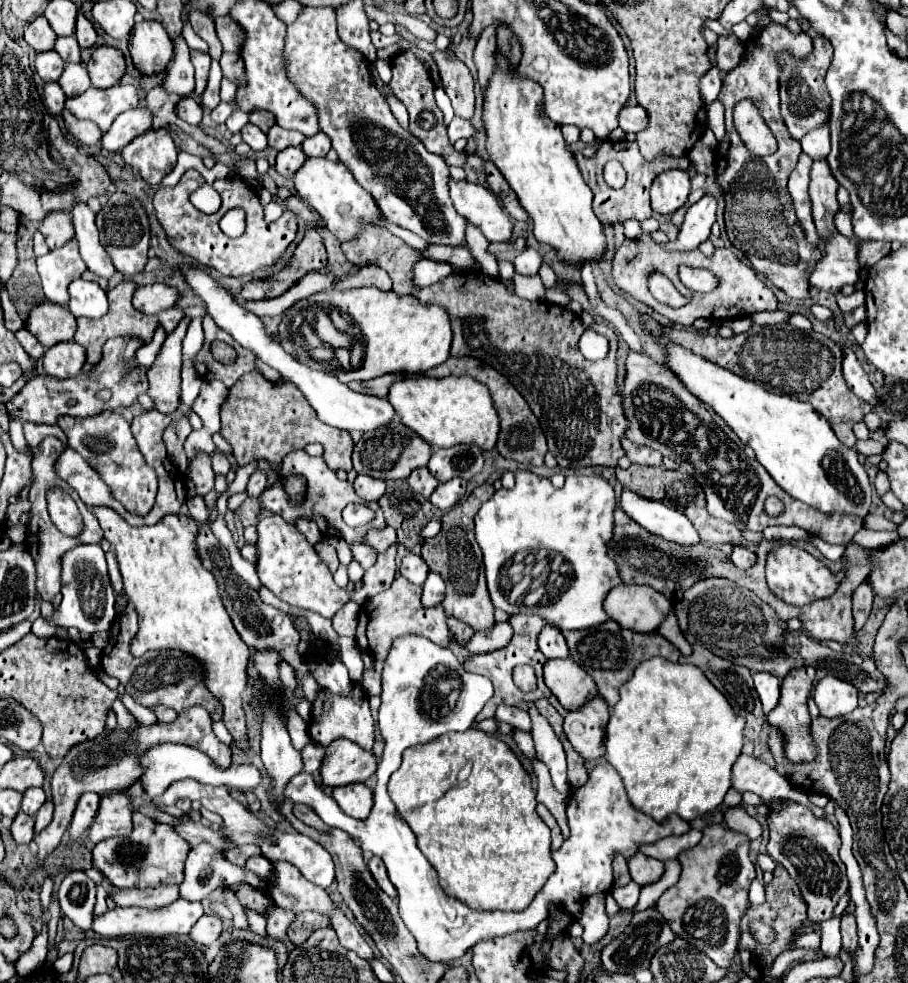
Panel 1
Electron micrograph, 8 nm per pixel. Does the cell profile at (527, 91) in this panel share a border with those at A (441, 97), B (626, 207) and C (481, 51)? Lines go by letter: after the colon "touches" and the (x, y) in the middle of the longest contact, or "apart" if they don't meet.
A: apart
B: touches (589, 188)
C: touches (492, 74)

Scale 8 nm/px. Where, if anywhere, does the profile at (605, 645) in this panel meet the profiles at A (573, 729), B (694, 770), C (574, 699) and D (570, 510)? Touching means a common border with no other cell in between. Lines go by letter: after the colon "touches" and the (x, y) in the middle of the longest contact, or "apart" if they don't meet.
A: touches (605, 700)
B: touches (634, 670)
C: touches (586, 673)
D: touches (585, 627)

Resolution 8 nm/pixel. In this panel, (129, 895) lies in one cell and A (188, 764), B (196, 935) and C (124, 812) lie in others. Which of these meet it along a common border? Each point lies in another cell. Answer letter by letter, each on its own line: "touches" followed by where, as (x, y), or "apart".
A: apart
B: apart
C: apart

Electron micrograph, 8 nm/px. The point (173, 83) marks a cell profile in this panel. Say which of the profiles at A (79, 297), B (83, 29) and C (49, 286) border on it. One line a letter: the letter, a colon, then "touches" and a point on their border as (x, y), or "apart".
A: apart
B: apart
C: apart

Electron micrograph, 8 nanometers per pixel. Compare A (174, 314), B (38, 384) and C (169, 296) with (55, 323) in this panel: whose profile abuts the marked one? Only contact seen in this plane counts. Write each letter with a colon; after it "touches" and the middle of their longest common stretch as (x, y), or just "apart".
A: touches (76, 328)
B: apart
C: apart

